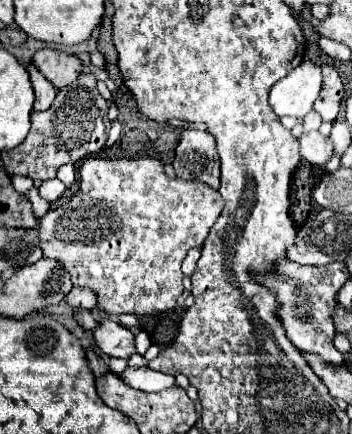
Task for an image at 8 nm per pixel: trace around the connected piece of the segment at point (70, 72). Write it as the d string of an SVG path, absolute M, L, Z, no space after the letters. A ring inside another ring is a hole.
M50 48L36 52L32 62L56 88L72 84L82 74L84 68L84 62L76 54Z

